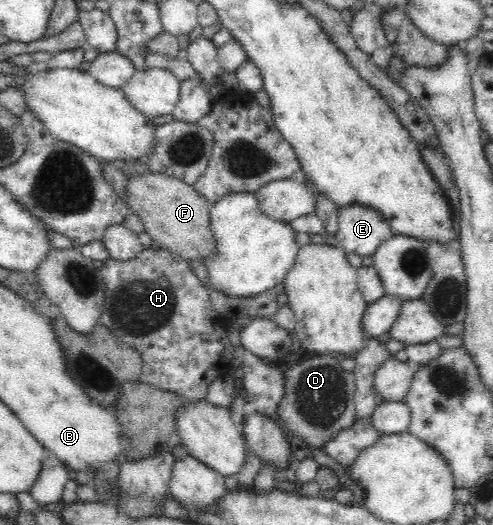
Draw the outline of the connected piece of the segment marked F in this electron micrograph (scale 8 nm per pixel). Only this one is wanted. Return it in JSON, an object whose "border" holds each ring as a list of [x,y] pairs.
{"border":[[[147,172],[127,179],[127,205],[135,212],[145,226],[145,231],[153,239],[157,248],[170,251],[187,262],[200,261],[217,255],[216,240],[211,230],[210,204],[195,188],[180,179]]]}

